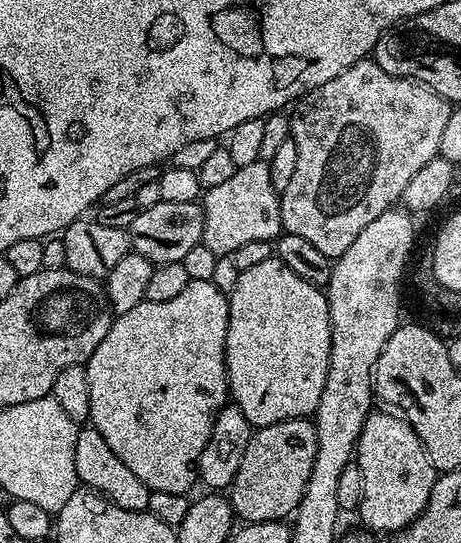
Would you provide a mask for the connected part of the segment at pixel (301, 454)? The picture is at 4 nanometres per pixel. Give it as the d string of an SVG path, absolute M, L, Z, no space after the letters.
M313 419L285 420L272 426L257 429L248 442L248 450L244 450L244 458L240 461L240 470L236 470L236 478L228 489L228 499L234 507L235 517L247 524L285 521L293 517L298 510L300 498L304 498L304 490L308 486L308 478L312 474L312 466L316 462L318 439Z

